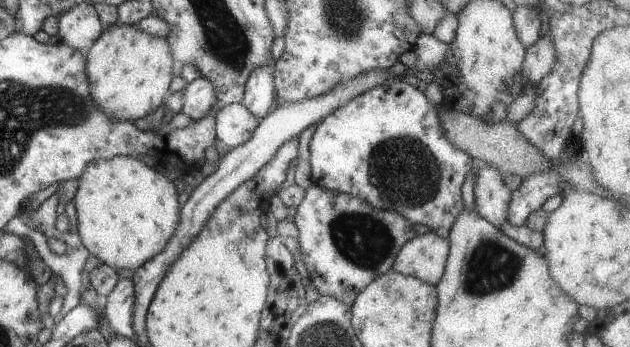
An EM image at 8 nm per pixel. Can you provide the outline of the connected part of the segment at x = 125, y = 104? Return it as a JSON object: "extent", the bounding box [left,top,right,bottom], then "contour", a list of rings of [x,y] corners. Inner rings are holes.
{"extent":[84,25,172,121],"contour":[[[111,25],[84,51],[85,75],[94,107],[113,121],[146,118],[154,109],[163,103],[168,95],[167,87],[171,81],[172,57],[165,38],[152,36],[138,30],[134,25]]]}

